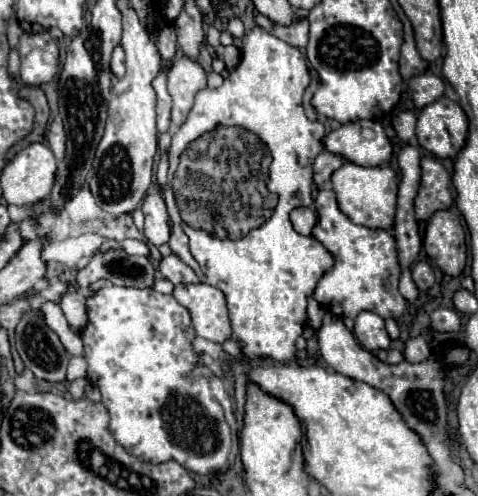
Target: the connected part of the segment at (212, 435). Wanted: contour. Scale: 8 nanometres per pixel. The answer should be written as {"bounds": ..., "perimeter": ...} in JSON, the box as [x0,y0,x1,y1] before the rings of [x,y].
{"bounds":[81,286,239,474],"perimeter":[[[123,286],[101,288],[95,296],[87,298],[87,306],[89,324],[81,334],[87,360],[87,380],[101,390],[101,402],[109,410],[109,430],[115,440],[127,452],[151,464],[175,460],[195,474],[229,470],[239,454],[237,420],[222,378],[197,364],[197,354],[191,348],[195,330],[189,312],[173,296],[161,294],[153,288],[139,290]]]}

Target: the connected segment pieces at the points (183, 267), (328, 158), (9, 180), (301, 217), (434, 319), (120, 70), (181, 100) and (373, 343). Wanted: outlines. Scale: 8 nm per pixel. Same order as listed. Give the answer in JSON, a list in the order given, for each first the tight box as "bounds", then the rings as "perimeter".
[{"bounds":[159,254,199,284],"perimeter":[[[175,254],[163,258],[161,264],[159,264],[159,270],[173,284],[197,284],[199,282],[197,274],[181,258],[177,258]]]},{"bounds":[313,152,343,188],"perimeter":[[[321,152],[317,158],[315,158],[315,164],[313,164],[313,180],[315,180],[315,186],[321,188],[325,182],[331,180],[331,174],[341,168],[343,164],[343,158],[341,156],[335,156],[331,152]]]},{"bounds":[1,142,57,206],"perimeter":[[[41,142],[29,144],[11,162],[7,162],[7,166],[1,172],[3,198],[7,200],[7,204],[15,204],[15,206],[35,204],[35,202],[49,196],[49,192],[53,188],[55,172],[57,172],[57,160],[55,160],[53,152],[49,150],[49,146],[45,146]]]},{"bounds":[291,208,317,236],"perimeter":[[[295,208],[295,210],[291,212],[291,222],[293,222],[293,228],[295,228],[299,234],[309,236],[311,230],[313,230],[313,224],[317,222],[315,210],[313,210],[313,208]]]},{"bounds":[431,308,461,332],"perimeter":[[[437,308],[431,312],[431,328],[441,332],[457,332],[461,328],[459,314],[449,308]]]},{"bounds":[111,46,125,78],"perimeter":[[[117,46],[117,48],[113,50],[113,58],[111,58],[111,72],[113,72],[117,78],[121,78],[121,76],[125,74],[125,52],[123,52],[123,48],[121,48],[121,46]]]},{"bounds":[167,56,207,126],"perimeter":[[[183,56],[181,60],[173,60],[167,78],[167,88],[173,98],[171,122],[175,126],[181,126],[185,124],[189,110],[193,108],[195,94],[207,86],[207,78],[203,68],[187,56]]]},{"bounds":[353,312,391,350],"perimeter":[[[361,312],[355,318],[353,334],[361,342],[361,346],[367,350],[379,350],[379,348],[387,350],[391,346],[391,340],[385,330],[385,322],[375,312]]]}]

